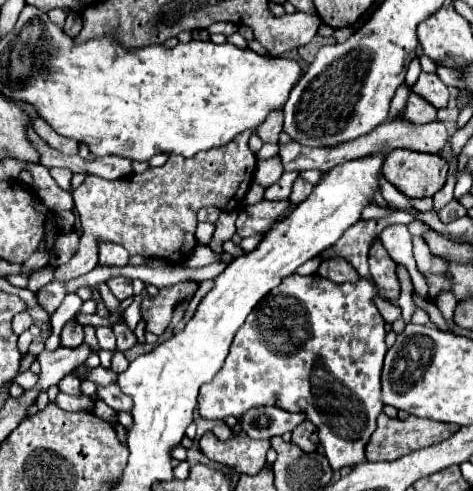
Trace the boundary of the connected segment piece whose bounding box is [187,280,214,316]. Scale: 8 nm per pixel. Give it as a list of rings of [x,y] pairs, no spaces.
[[[213,280],[202,281],[199,284],[199,288],[195,295],[193,296],[187,308],[187,312],[190,314],[190,316],[193,316],[200,301],[206,296],[206,294],[212,289],[212,287],[214,287]]]

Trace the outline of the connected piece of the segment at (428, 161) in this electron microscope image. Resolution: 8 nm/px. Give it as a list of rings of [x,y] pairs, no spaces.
[[[394,149],[386,155],[382,175],[406,197],[432,197],[446,183],[448,163],[434,153]]]

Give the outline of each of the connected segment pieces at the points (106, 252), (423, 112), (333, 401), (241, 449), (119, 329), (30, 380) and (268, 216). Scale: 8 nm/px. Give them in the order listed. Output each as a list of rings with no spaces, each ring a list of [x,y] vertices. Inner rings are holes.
[[[98,241],[98,251],[100,251],[100,265],[126,265],[130,259],[126,249],[110,241]]]
[[[410,93],[406,109],[404,109],[404,115],[408,117],[408,121],[422,125],[422,123],[428,123],[428,121],[436,121],[438,119],[436,113],[438,113],[436,107],[428,105],[428,101],[424,101],[420,95]]]
[[[294,273],[292,277],[284,277],[284,281],[272,289],[268,293],[268,297],[264,297],[264,301],[260,301],[260,305],[256,305],[256,309],[248,315],[248,321],[242,325],[242,329],[236,333],[234,341],[232,341],[232,347],[230,347],[230,353],[226,357],[226,363],[224,367],[216,373],[216,377],[212,379],[212,383],[208,385],[202,385],[200,387],[200,397],[198,397],[198,411],[204,419],[226,419],[230,415],[234,417],[242,417],[248,409],[252,407],[262,407],[262,405],[276,405],[276,407],[282,407],[282,409],[288,409],[292,413],[296,411],[304,411],[308,415],[308,421],[312,421],[318,431],[320,431],[320,443],[326,451],[326,457],[332,465],[332,469],[340,469],[344,465],[358,465],[358,463],[364,463],[366,457],[364,457],[364,447],[370,439],[370,435],[376,431],[376,417],[382,413],[382,407],[384,403],[380,403],[380,371],[382,371],[382,365],[384,365],[384,355],[386,355],[386,343],[384,343],[384,335],[386,335],[386,321],[382,319],[380,311],[376,309],[372,297],[374,297],[374,287],[362,279],[358,283],[334,283],[330,279],[322,279],[318,275],[298,275]]]
[[[206,431],[200,437],[198,445],[210,461],[230,465],[238,473],[254,475],[266,463],[270,440],[255,440],[250,439],[248,435],[240,435],[230,441],[220,441],[212,431]]]
[[[114,323],[112,329],[114,329],[116,341],[118,341],[118,351],[126,351],[126,349],[130,349],[138,341],[136,333],[132,333],[124,323]]]
[[[30,370],[19,374],[16,379],[14,378],[14,383],[16,381],[24,390],[31,389],[38,381],[39,374],[34,374]]]
[[[260,201],[256,205],[246,205],[236,219],[236,233],[244,239],[244,237],[252,237],[252,235],[260,235],[266,233],[276,219],[280,217],[280,213],[284,213],[288,209],[290,201]]]

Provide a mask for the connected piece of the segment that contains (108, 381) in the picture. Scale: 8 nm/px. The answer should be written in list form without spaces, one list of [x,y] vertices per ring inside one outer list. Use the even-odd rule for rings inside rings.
[[[84,363],[78,365],[78,367],[74,369],[74,373],[76,373],[80,379],[90,379],[96,387],[100,387],[100,385],[112,385],[112,383],[116,383],[116,377],[118,377],[118,373],[114,373],[112,369],[104,369],[102,365],[88,369]]]

